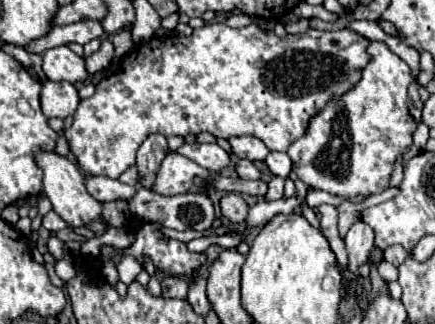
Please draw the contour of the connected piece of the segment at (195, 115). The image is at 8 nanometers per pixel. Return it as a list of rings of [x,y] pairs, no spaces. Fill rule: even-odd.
[[[211,22],[195,28],[191,36],[171,37],[153,37],[145,45],[135,47],[121,62],[116,74],[111,74],[109,80],[101,80],[95,94],[79,104],[73,114],[73,126],[65,130],[65,138],[83,172],[119,178],[135,164],[135,152],[149,134],[187,136],[207,130],[217,138],[255,136],[263,140],[269,150],[287,150],[297,138],[305,136],[309,120],[323,110],[329,100],[343,96],[361,80],[361,70],[371,60],[367,54],[371,40],[349,28],[335,32],[313,30],[313,34],[305,32],[279,38],[273,30],[261,30],[255,24],[229,28],[223,22]]]

